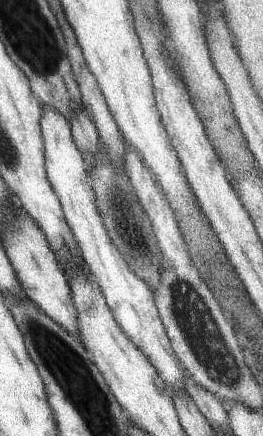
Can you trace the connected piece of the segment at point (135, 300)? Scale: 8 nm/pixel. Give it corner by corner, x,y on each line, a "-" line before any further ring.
43,105
40,123
47,178
59,199
65,220
78,244
81,260
98,282
107,306
129,340
145,353
171,392
185,391
184,370
175,356
164,324
159,318
153,290
144,280
137,278
131,272
119,249
109,238
109,233
102,223
95,204
96,198
88,177
87,162
73,140
69,121
53,107

